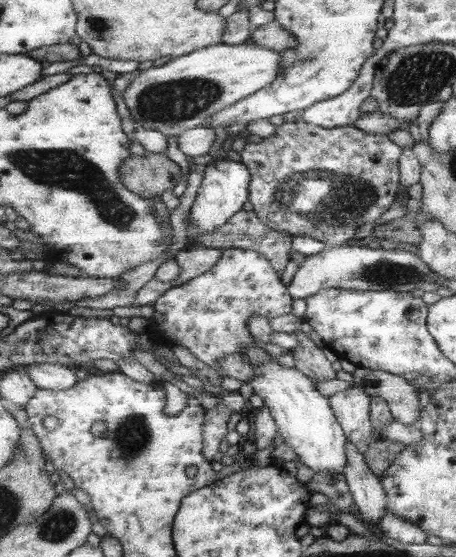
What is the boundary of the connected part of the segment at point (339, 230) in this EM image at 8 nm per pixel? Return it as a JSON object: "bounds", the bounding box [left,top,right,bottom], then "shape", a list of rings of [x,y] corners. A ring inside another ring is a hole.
{"bounds":[239,117,403,246],"shape":[[[303,117],[284,122],[276,133],[261,142],[247,142],[239,154],[251,170],[249,202],[261,221],[271,229],[297,237],[312,237],[328,246],[349,243],[361,225],[377,221],[393,203],[399,191],[399,157],[403,147],[388,135],[365,132],[355,125],[325,129],[307,123]]]}

